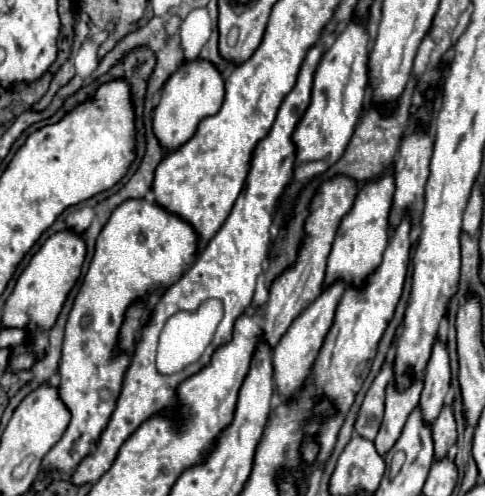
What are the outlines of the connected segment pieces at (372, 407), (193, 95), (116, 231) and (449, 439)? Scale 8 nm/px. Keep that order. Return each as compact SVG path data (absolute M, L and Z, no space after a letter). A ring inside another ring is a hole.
M386 362L382 366L382 370L378 372L378 376L374 378L372 386L368 388L366 398L362 402L362 408L360 408L360 414L358 414L354 428L360 436L364 436L368 440L374 440L380 430L382 414L384 414L384 392L386 392L386 386L392 378L394 378L394 364Z
M200 58L184 62L166 82L162 98L154 110L152 126L158 140L162 140L162 148L166 148L166 152L174 152L176 148L180 148L196 132L198 122L206 116L214 116L222 102L224 102L224 78L216 64Z
M144 198L140 200L126 200L122 202L102 228L98 240L96 240L96 252L94 258L88 266L88 272L84 276L84 282L80 286L80 292L76 294L74 306L70 310L68 322L66 322L66 336L64 336L64 346L62 346L62 360L60 360L60 400L64 406L70 410L72 418L70 424L60 438L60 442L44 456L42 460L42 474L58 472L64 476L72 476L78 468L78 464L92 454L92 446L100 440L122 390L124 374L130 366L130 354L120 350L118 338L120 338L120 328L126 320L126 312L132 304L142 302L146 308L150 306L154 296L160 296L166 288L170 288L174 282L180 280L184 270L196 260L198 254L198 242L200 236L180 216L164 210L156 202L148 202ZM84 314L92 316L92 322L86 330L80 328L80 318Z
M452 404L442 406L442 412L438 414L438 418L432 424L432 436L434 436L434 454L436 454L436 458L442 458L444 454L448 454L450 446L458 438Z

